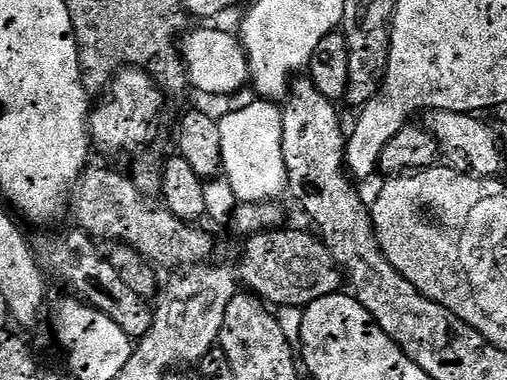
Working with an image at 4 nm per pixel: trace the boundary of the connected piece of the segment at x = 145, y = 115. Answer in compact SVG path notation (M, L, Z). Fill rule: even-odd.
M127 68L113 75L102 103L90 112L90 141L106 154L128 154L146 143L154 132L162 93L158 85L140 68Z

